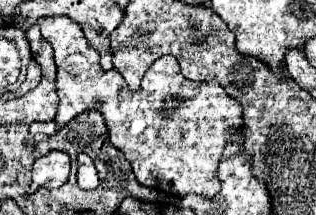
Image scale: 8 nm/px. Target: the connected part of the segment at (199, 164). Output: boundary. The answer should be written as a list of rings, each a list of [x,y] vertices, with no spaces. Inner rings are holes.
[[[43,18],[41,34],[55,50],[59,94],[57,124],[67,124],[77,114],[95,108],[105,116],[109,140],[125,154],[139,184],[173,196],[199,194],[213,198],[221,190],[217,168],[225,144],[239,136],[243,110],[217,82],[189,82],[179,72],[179,64],[173,56],[161,56],[143,76],[141,88],[131,92],[117,70],[101,70],[97,64],[99,52],[87,44],[77,22],[69,18]],[[169,96],[181,96],[183,104],[175,114],[163,116],[159,114],[159,102]]]

